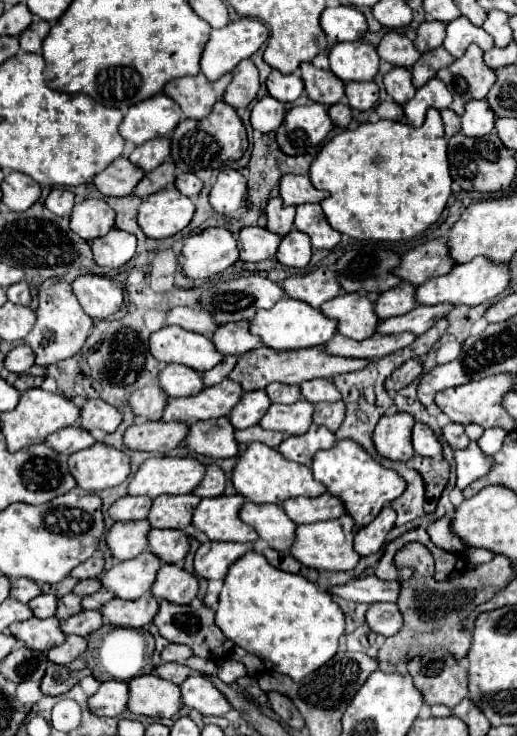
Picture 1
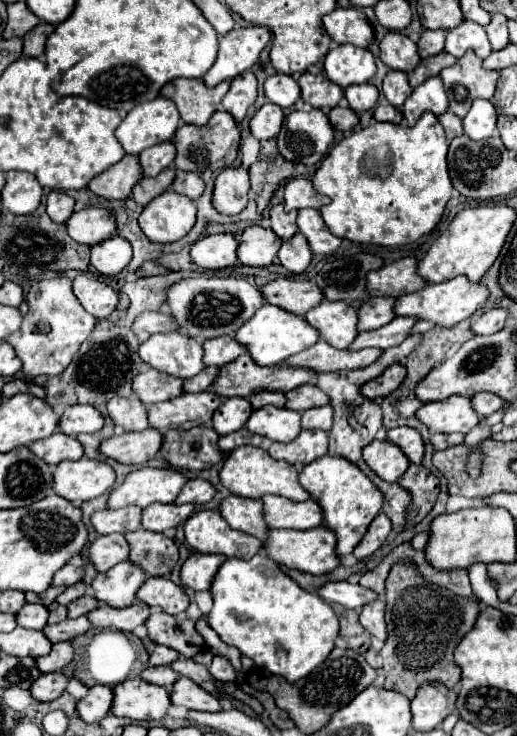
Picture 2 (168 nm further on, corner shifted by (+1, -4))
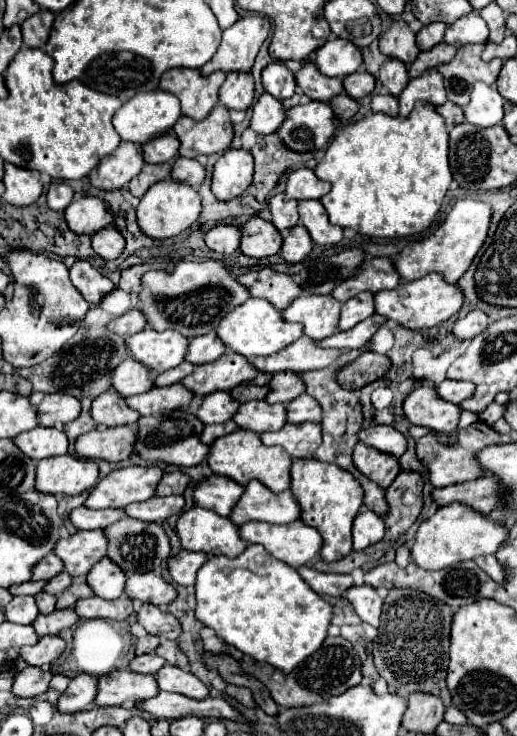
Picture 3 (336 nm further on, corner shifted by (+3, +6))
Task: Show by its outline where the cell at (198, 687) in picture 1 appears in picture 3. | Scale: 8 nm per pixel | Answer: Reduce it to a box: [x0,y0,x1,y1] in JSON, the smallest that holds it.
[156,665,208,699]

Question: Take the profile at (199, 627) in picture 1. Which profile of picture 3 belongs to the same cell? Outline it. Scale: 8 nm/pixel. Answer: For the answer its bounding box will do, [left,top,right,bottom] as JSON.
[138,603,182,641]

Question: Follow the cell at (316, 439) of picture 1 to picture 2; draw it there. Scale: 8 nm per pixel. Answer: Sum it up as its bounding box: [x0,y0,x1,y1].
[268,429,328,465]

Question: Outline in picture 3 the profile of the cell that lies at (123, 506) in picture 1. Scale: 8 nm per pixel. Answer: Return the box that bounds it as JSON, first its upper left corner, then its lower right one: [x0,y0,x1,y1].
[70,507,126,529]

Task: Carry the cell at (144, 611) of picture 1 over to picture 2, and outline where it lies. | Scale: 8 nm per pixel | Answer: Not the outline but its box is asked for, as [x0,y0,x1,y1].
[88,601,150,633]

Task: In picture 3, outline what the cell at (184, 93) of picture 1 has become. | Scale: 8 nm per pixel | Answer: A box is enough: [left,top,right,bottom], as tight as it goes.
[160,69,226,121]

